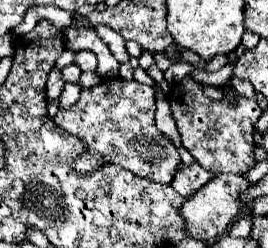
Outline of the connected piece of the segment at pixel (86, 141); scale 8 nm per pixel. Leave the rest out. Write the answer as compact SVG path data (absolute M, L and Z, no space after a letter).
M105 79L91 89L83 89L81 97L69 109L59 109L55 115L55 125L83 143L83 153L73 159L71 169L77 173L91 173L99 165L115 163L131 171L137 177L169 185L179 165L177 147L161 135L155 127L155 89L141 85L139 81L125 79Z

